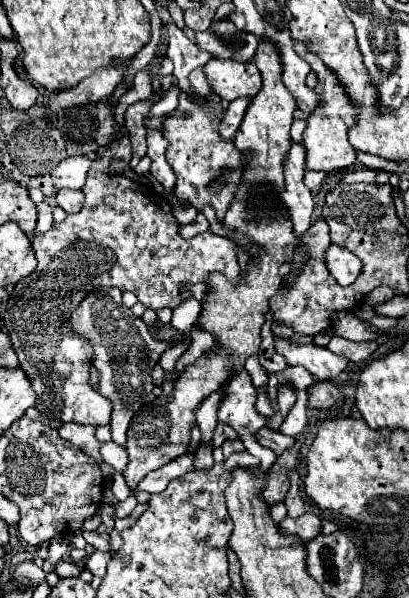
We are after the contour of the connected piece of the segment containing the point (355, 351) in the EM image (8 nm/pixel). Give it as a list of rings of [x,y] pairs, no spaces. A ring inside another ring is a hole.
[[[333,335],[333,339],[327,345],[327,349],[331,349],[335,355],[345,357],[353,363],[365,361],[369,355],[373,355],[373,351],[377,347],[379,347],[377,341],[359,341],[359,343],[355,343],[355,341],[347,341],[343,337],[337,337],[337,335]]]

